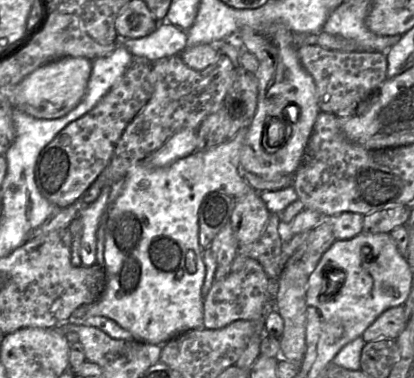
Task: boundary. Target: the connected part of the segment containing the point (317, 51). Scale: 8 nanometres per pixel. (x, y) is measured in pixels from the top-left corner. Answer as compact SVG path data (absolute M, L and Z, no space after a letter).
M297 36L295 37L299 60L314 81L320 111L333 113L338 117L351 116L355 114L358 106L370 99L388 78L386 52L342 52L330 50L316 44L299 43Z

